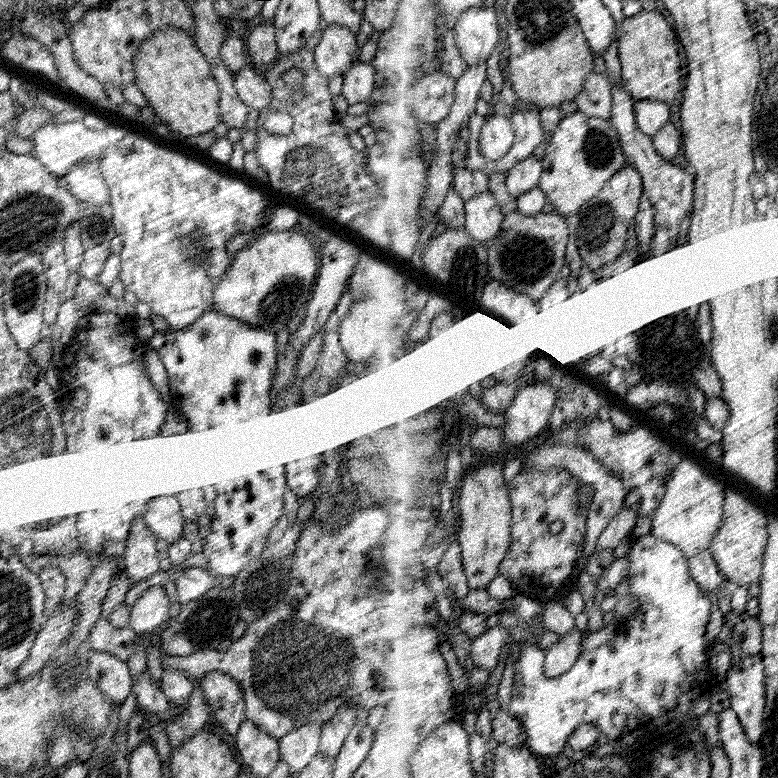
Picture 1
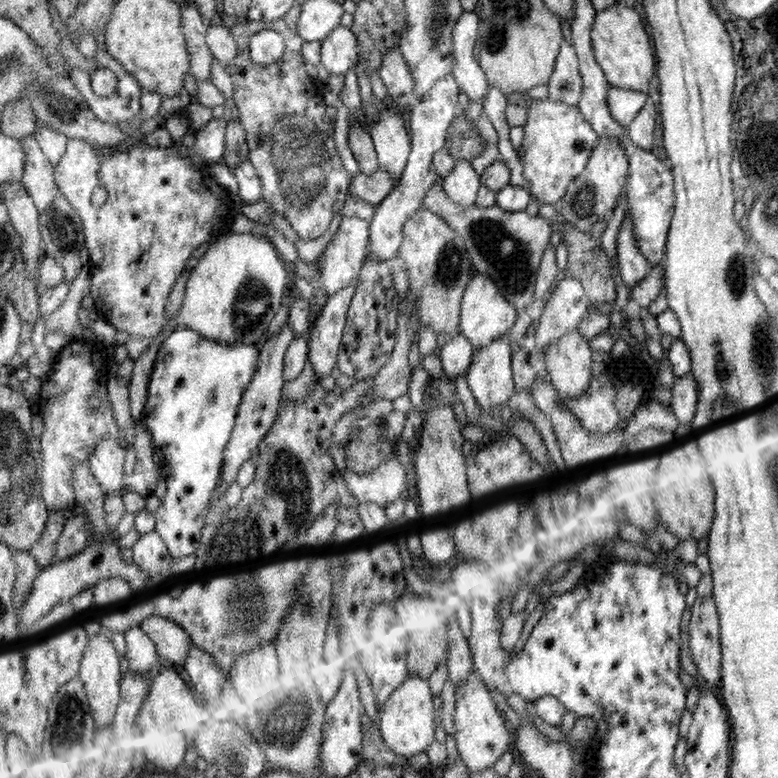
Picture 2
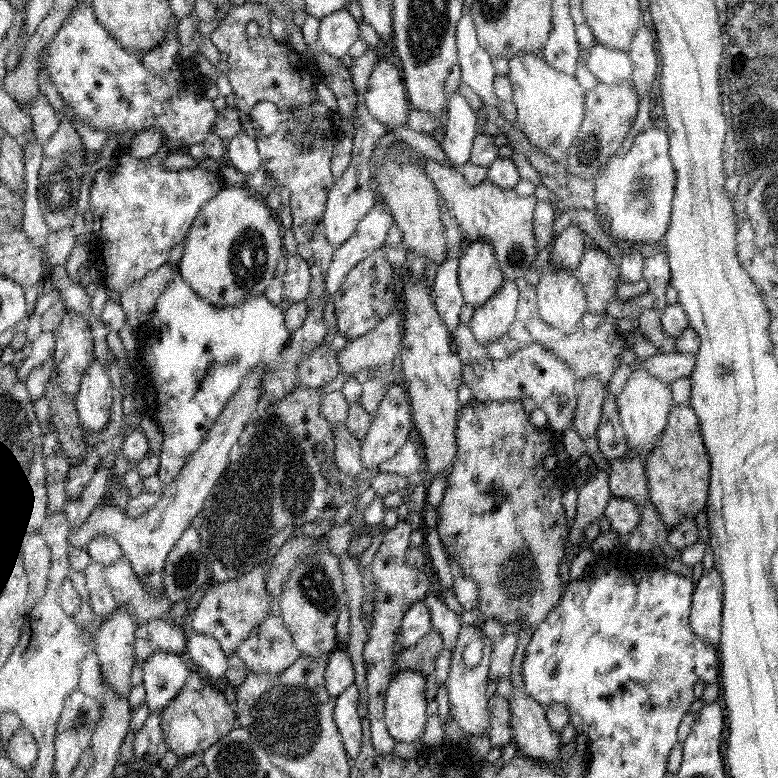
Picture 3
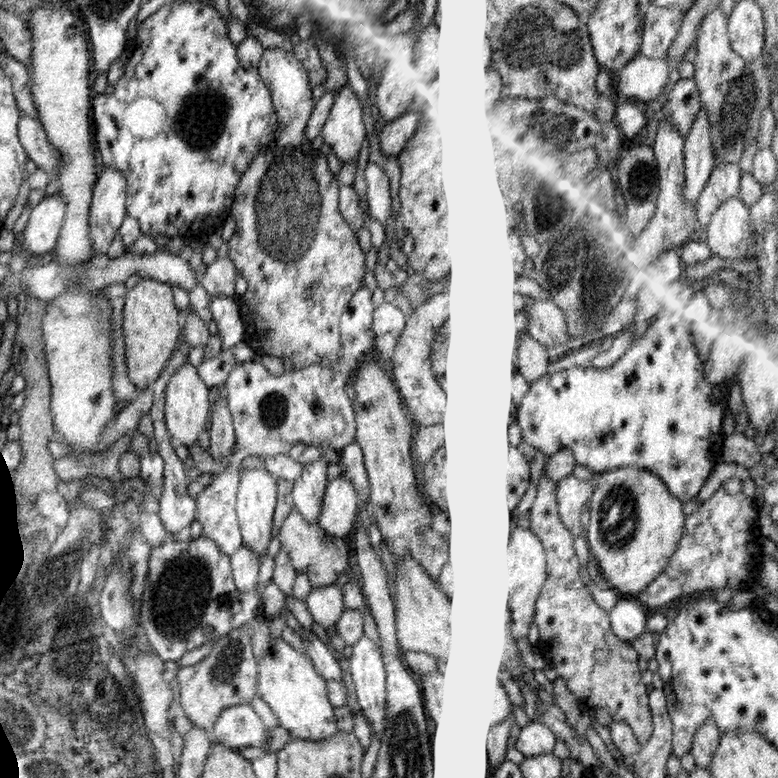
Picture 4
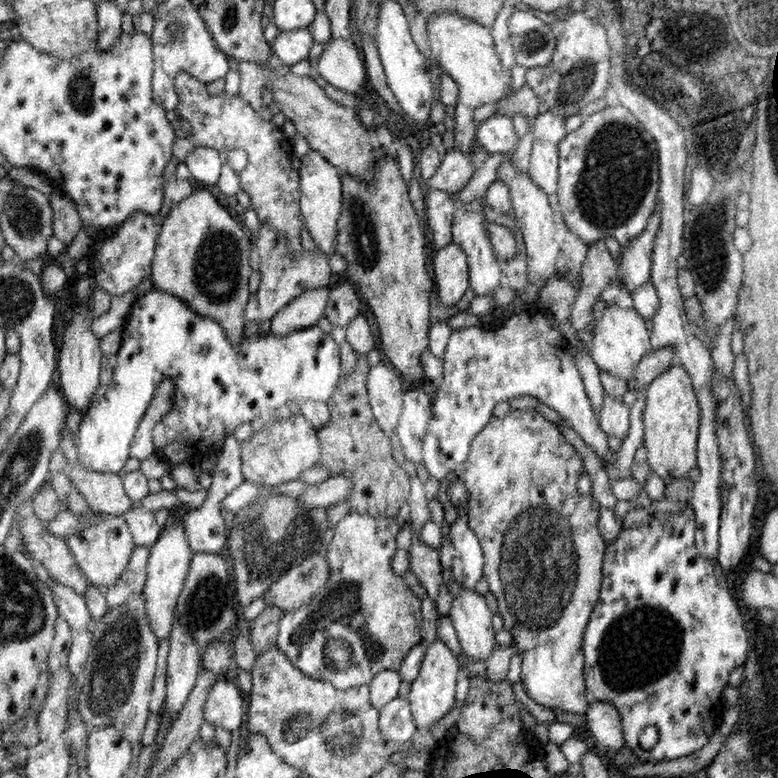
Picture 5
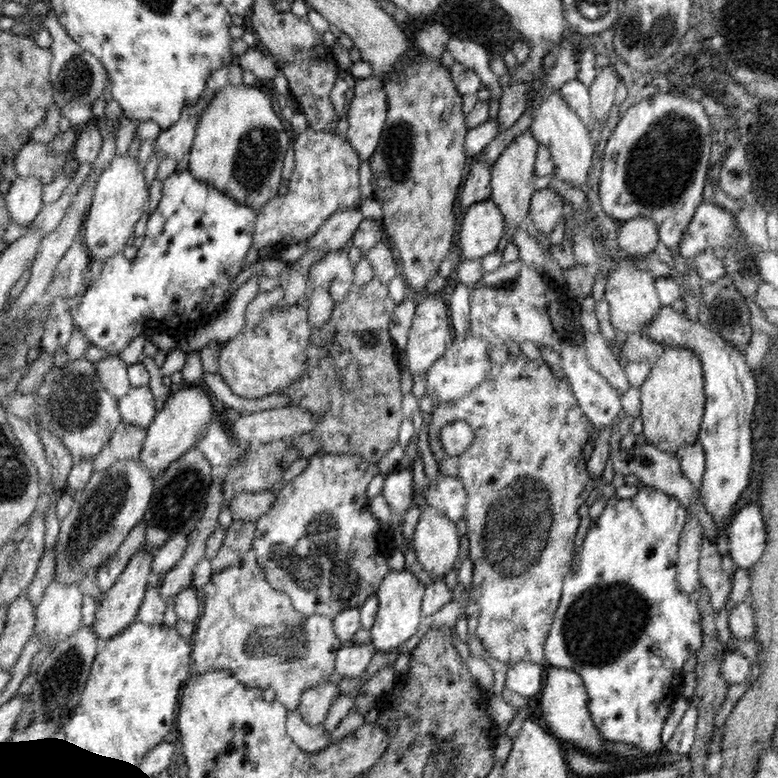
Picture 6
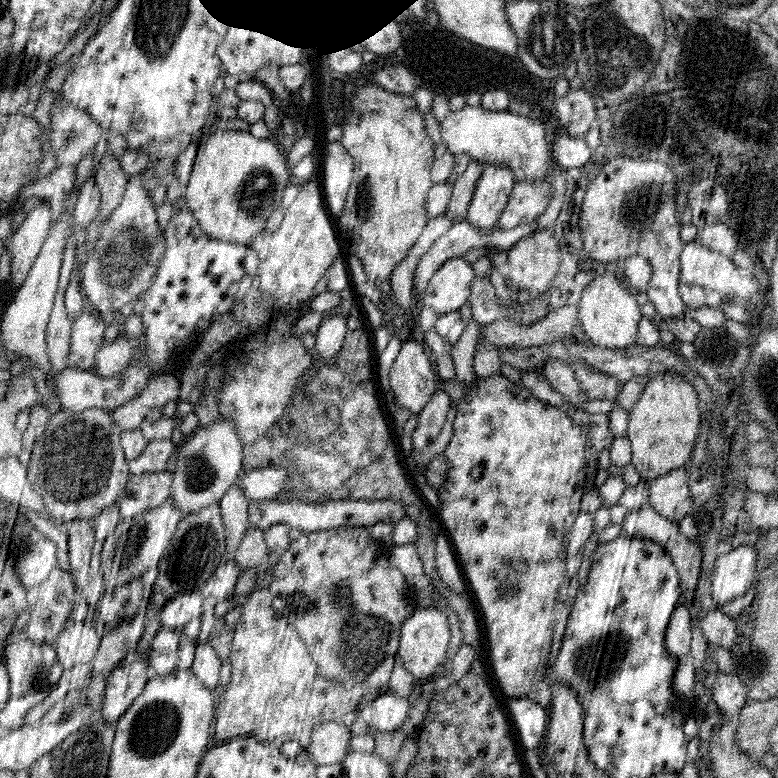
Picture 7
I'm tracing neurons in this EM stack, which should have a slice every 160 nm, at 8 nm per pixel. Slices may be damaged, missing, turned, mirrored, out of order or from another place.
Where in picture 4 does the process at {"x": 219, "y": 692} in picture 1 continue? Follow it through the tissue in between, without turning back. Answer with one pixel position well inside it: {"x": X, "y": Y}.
{"x": 682, "y": 102}

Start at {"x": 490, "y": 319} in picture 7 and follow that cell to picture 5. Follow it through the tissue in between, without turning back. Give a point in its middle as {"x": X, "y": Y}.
{"x": 528, "y": 356}

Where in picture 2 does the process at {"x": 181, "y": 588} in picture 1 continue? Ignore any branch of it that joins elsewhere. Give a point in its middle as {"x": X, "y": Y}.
{"x": 150, "y": 551}

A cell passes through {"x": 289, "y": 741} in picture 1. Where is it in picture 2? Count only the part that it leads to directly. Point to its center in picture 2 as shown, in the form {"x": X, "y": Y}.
{"x": 254, "y": 674}

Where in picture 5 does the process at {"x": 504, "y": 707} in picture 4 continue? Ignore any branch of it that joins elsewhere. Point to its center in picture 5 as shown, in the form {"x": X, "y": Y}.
{"x": 341, "y": 65}

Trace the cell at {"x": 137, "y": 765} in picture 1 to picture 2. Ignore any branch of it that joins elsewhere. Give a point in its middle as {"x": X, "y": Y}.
{"x": 101, "y": 671}

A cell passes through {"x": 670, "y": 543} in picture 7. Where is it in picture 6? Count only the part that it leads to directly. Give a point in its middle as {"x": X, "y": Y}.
{"x": 719, "y": 584}

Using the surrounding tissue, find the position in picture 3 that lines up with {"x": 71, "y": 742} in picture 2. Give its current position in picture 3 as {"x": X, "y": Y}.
{"x": 84, "y": 742}

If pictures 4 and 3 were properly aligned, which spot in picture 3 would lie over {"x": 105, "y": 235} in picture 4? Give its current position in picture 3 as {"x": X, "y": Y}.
{"x": 718, "y": 556}

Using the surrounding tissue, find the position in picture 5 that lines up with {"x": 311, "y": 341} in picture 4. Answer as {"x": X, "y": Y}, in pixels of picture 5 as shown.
{"x": 494, "y": 435}

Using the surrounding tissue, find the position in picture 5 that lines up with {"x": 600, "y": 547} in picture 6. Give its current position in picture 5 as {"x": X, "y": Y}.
{"x": 623, "y": 570}

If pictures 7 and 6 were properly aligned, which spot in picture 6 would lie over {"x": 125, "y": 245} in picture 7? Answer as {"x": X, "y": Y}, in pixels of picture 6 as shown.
{"x": 128, "y": 181}

